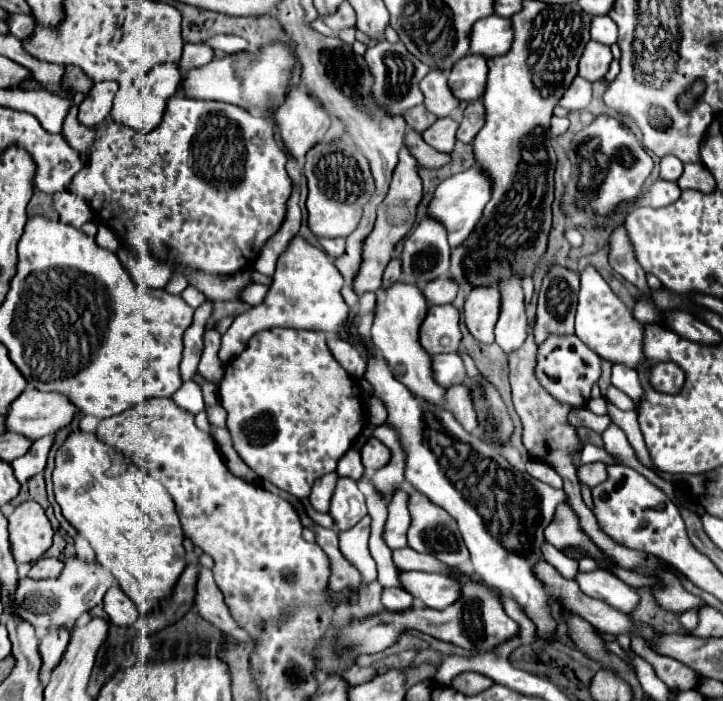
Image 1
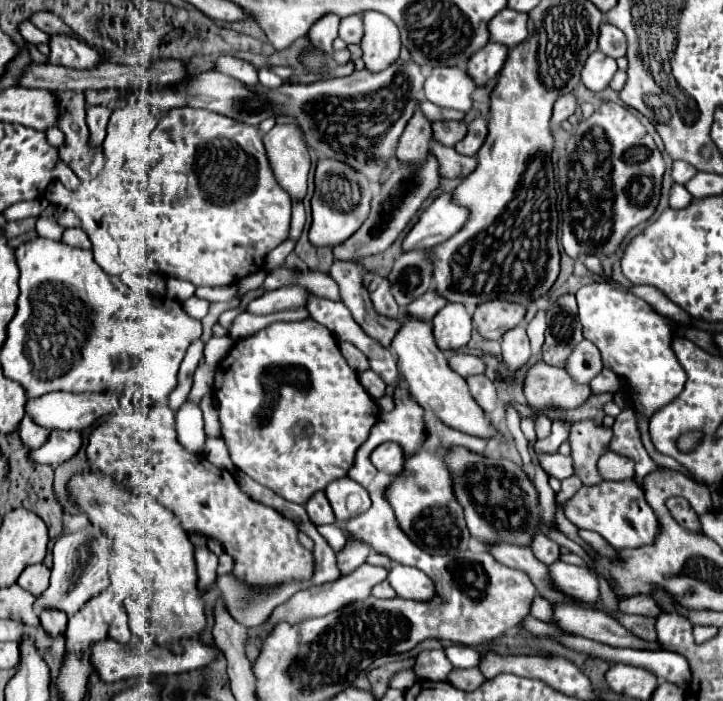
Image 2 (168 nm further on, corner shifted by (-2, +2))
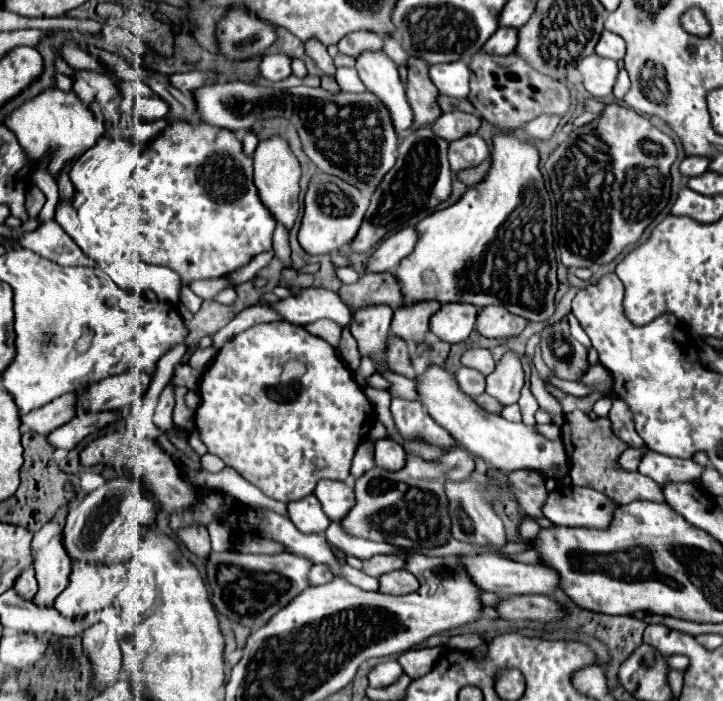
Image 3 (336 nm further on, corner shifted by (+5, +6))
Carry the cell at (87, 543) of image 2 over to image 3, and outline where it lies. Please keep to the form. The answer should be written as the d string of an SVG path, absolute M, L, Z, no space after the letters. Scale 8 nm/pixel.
M122 475L88 493L88 497L68 513L64 525L64 545L74 561L126 561L128 551L122 547L122 543L134 541L140 527L152 527L154 523L156 501L152 501L152 497L148 497L144 489L140 489L140 481L136 481L136 477Z

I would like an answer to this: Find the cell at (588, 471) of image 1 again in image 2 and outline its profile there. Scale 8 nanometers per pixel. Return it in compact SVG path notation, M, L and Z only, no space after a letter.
M617 453L601 455L597 469L599 469L599 475L607 481L623 481L623 479L629 479L635 475L633 461L623 455L617 455Z

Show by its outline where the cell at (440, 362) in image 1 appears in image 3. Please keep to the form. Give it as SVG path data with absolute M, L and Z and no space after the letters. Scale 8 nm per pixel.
M470 349L470 351L466 351L462 355L462 365L478 369L484 375L488 375L488 373L492 373L496 369L496 361L494 361L494 357L492 357L492 353L488 349Z

